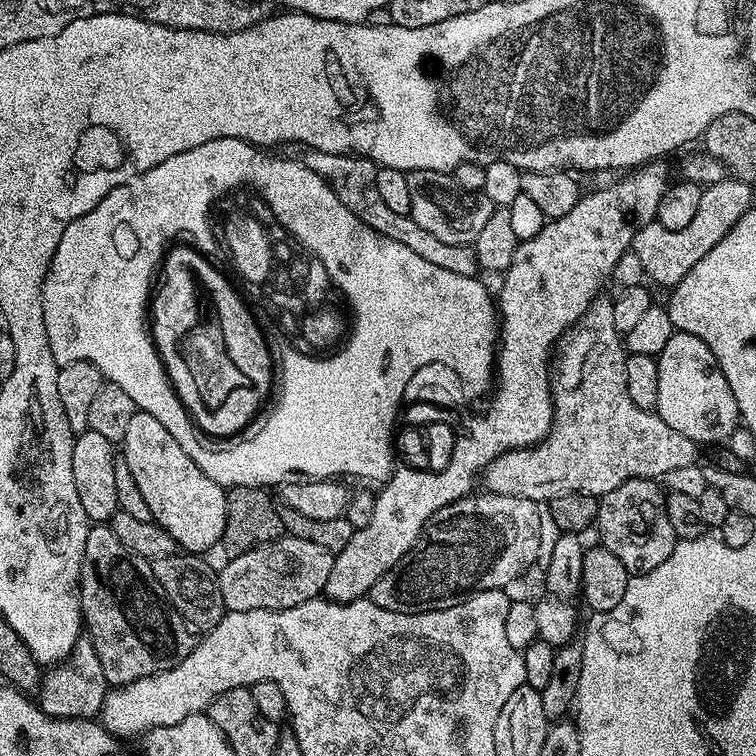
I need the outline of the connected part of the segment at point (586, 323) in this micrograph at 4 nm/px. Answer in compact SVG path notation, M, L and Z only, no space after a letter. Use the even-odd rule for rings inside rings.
M601 294L592 305L570 326L556 345L552 369L552 425L542 440L531 448L515 448L513 452L494 458L482 473L482 484L488 492L499 496L526 498L537 502L551 502L559 496L584 492L597 498L631 480L656 480L678 470L678 466L697 463L696 441L678 434L666 426L656 412L647 412L630 399L626 390L626 362L628 356L622 334L614 326L614 306L607 295Z

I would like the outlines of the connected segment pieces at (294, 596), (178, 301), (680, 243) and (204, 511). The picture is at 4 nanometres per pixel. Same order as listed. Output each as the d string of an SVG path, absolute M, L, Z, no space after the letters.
M285 534L246 554L231 557L227 562L229 564L218 572L222 602L227 611L281 612L283 608L293 608L307 600L315 600L323 593L326 578L330 578L330 566L334 566L334 554L314 542L305 542L303 538Z
M176 248L165 255L158 269L158 283L150 296L152 340L168 371L172 388L184 403L189 416L206 435L213 438L243 433L256 411L274 388L274 357L264 332L256 323L253 309L207 255L192 248Z
M726 178L717 184L709 184L704 188L702 194L702 206L698 206L698 214L694 214L694 222L690 226L685 226L683 230L666 230L666 226L658 223L647 224L634 234L632 239L631 251L638 254L638 259L642 262L642 270L649 281L653 280L656 284L668 284L675 286L694 270L694 265L702 262L726 234L750 210L754 202L752 196L753 185L743 180Z
M138 410L126 425L122 448L122 458L126 466L130 466L138 491L146 498L146 506L150 506L152 519L174 538L176 545L188 554L204 554L207 548L217 547L226 526L227 491L218 482L206 478L206 474L186 458L186 450L174 442L162 422Z

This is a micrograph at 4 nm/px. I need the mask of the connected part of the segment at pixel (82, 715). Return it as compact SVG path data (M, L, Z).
M81 638L74 642L65 660L51 665L43 673L38 689L38 703L43 712L54 718L91 720L99 717L104 697L109 691L110 686L102 674L102 662L98 662L98 654L94 654L92 641Z

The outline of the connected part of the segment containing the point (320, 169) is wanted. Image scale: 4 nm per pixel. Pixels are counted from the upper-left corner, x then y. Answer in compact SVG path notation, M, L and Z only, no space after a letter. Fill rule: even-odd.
M304 148L302 154L304 154L302 163L310 170L314 170L314 174L323 178L334 190L334 194L338 194L342 206L346 206L346 210L350 210L359 220L366 222L366 226L378 230L378 234L386 234L386 238L394 238L394 242L402 242L402 246L414 250L414 254L418 254L433 266L439 266L441 270L450 270L450 274L477 275L475 247L442 242L434 238L434 234L422 230L422 226L418 226L418 222L414 222L411 216L394 214L394 210L386 207L386 202L382 202L378 194L378 182L376 181L378 165L372 160L351 154L330 154L313 148Z

